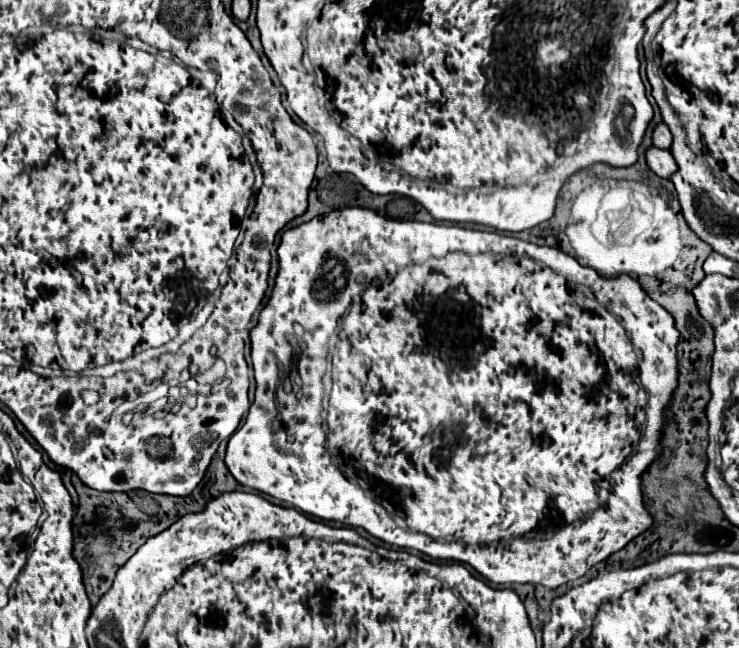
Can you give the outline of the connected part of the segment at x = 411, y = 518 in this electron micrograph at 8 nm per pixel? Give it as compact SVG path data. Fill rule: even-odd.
M345 207L345 209L339 209L339 211L331 211L331 213L323 215L323 217L315 217L315 219L311 219L309 223L303 223L303 225L299 225L299 227L295 227L295 229L285 231L283 237L281 237L277 255L279 255L279 269L277 269L277 277L275 277L275 287L273 287L273 291L271 291L271 297L269 297L267 305L265 305L263 311L259 313L257 325L249 331L249 339L251 339L251 363L253 363L255 383L257 383L255 401L253 401L253 405L251 405L251 409L249 409L249 415L247 415L243 427L239 427L239 429L233 433L233 437L229 439L227 455L225 455L225 465L229 467L231 475L233 475L241 485L245 485L245 487L249 487L249 489L255 489L255 491L261 491L261 493L265 493L265 495L271 495L271 497L275 497L275 499L281 499L281 501L289 503L291 507L295 507L295 509L299 509L299 511L303 511L303 513L307 513L307 515L313 515L313 517L317 517L317 519L321 519L321 521L335 521L335 523L343 523L343 525L349 525L349 527L361 527L361 529L365 529L369 535L373 535L373 537L377 537L377 539L381 539L381 541L385 541L385 543L389 543L389 545L395 545L395 547L399 547L399 549L415 549L415 551L419 551L419 553L423 553L423 555L427 555L427 557L431 557L431 559L439 559L439 561L467 563L467 565L471 565L481 577L485 577L487 581L491 581L491 583L495 583L495 585L533 583L533 585L545 585L545 587L557 589L559 585L565 585L565 583L569 583L569 581L575 581L575 579L583 577L593 565L605 561L611 553L621 551L631 539L635 539L637 535L641 535L643 531L647 531L647 529L653 525L653 517L649 515L647 507L643 505L641 475L643 475L643 471L661 455L661 437L663 437L663 429L665 429L665 423L667 423L665 411L667 411L667 407L669 407L669 403L671 403L671 399L673 399L673 393L675 393L675 389L677 389L677 345L679 345L679 333L677 333L677 329L675 329L673 317L671 317L661 305L657 305L657 301L653 301L653 299L641 289L641 285L639 285L635 279L631 279L629 275L625 275L625 277L615 277L615 279L605 279L605 277L593 273L593 269L581 267L581 265L577 263L575 257L571 257L571 255L567 255L567 253L563 253L563 251L559 251L559 249L541 247L541 245L533 245L533 243L525 243L525 241L521 241L521 239L505 237L505 235L495 231L488 232L477 229L465 229L463 226L456 224L451 225L450 223L441 223L440 225L437 223L424 223L415 219L394 219L379 215L379 213L375 213L375 211L371 211L371 209L365 209L365 207ZM339 319L341 319L341 333L339 333L339 341L337 341L335 351L333 351L333 371L331 371L331 375L333 375L333 389L331 389L331 395L329 395L329 407L327 407L327 433L325 433L325 429L321 427L321 417L319 417L319 413L321 413L321 399L323 399L321 377L323 377L323 373L325 373L327 341L329 341L329 335L335 333L335 329L337 329L337 325L339 325ZM285 335L300 335L300 341L305 341L305 349L303 349L303 355L301 355L301 389L299 389L299 391L291 391L291 393L281 391L281 365L285 365L285 361L291 363L291 357L293 357L294 353L294 347L285 341ZM325 437L327 437L327 449L331 447L331 457L333 457L333 463L335 463L337 467L331 463L331 457L329 457L329 453L327 453L327 449L325 449ZM393 519L395 519L395 521L403 521L405 525L409 525L409 529L399 527Z

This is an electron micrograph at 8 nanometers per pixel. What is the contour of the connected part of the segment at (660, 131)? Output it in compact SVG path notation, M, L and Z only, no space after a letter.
M659 123L655 127L655 131L653 131L653 143L655 143L655 147L659 147L659 149L671 149L671 141L673 141L671 131L667 129L665 123Z

